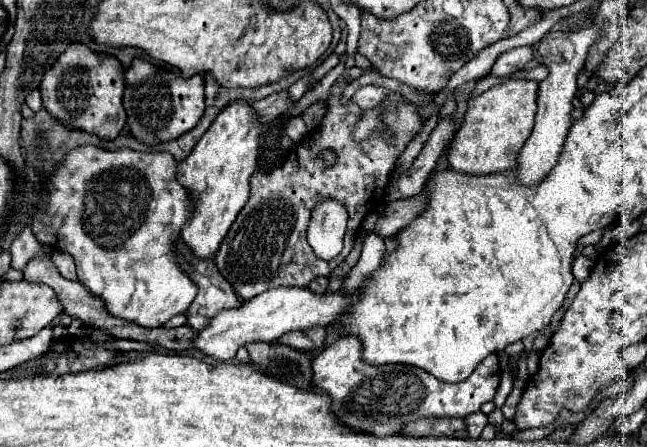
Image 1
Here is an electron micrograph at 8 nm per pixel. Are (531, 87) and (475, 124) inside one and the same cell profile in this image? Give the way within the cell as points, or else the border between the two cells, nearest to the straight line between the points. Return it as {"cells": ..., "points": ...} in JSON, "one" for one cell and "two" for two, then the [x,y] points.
{"cells":"one","points":[[503,108],[483,127]]}

